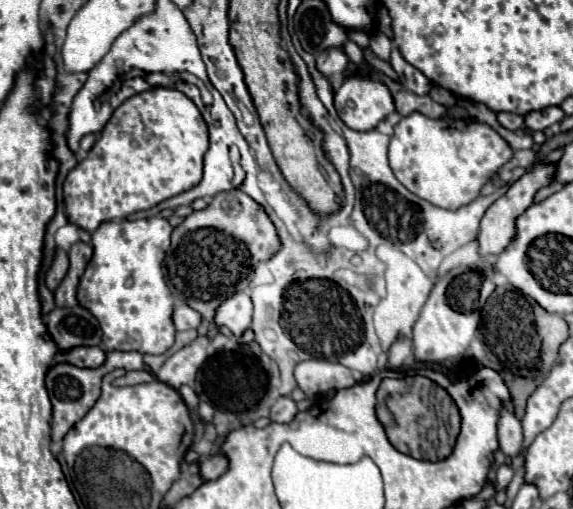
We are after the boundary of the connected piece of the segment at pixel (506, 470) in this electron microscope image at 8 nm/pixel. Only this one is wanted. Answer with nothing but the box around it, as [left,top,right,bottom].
[495,464,514,492]

